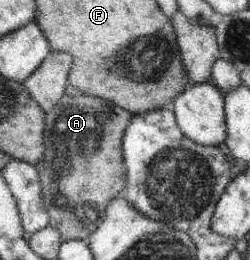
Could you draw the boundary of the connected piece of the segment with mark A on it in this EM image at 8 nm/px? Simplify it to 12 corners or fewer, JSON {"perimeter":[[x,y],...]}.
{"perimeter":[[67,95],[35,165],[50,225],[88,241],[127,185],[133,113]]}

